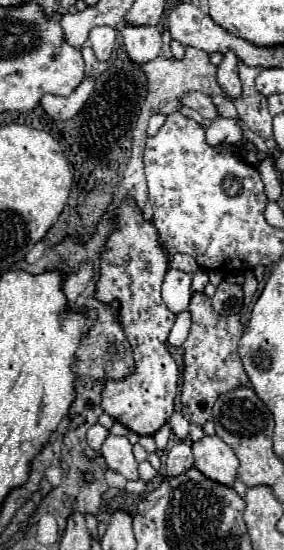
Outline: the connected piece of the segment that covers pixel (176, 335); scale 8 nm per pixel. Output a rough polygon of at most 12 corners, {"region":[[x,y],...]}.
{"region":[[178,313],[168,335],[172,347],[180,347],[190,331],[190,313]]}

